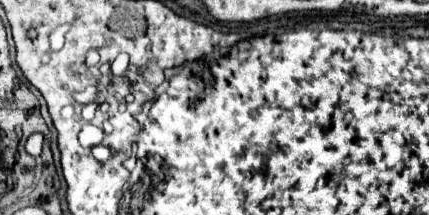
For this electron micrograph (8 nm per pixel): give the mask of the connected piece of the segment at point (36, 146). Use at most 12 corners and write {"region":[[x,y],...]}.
{"region":[[32,134],[26,142],[26,152],[40,156],[42,134]]}

